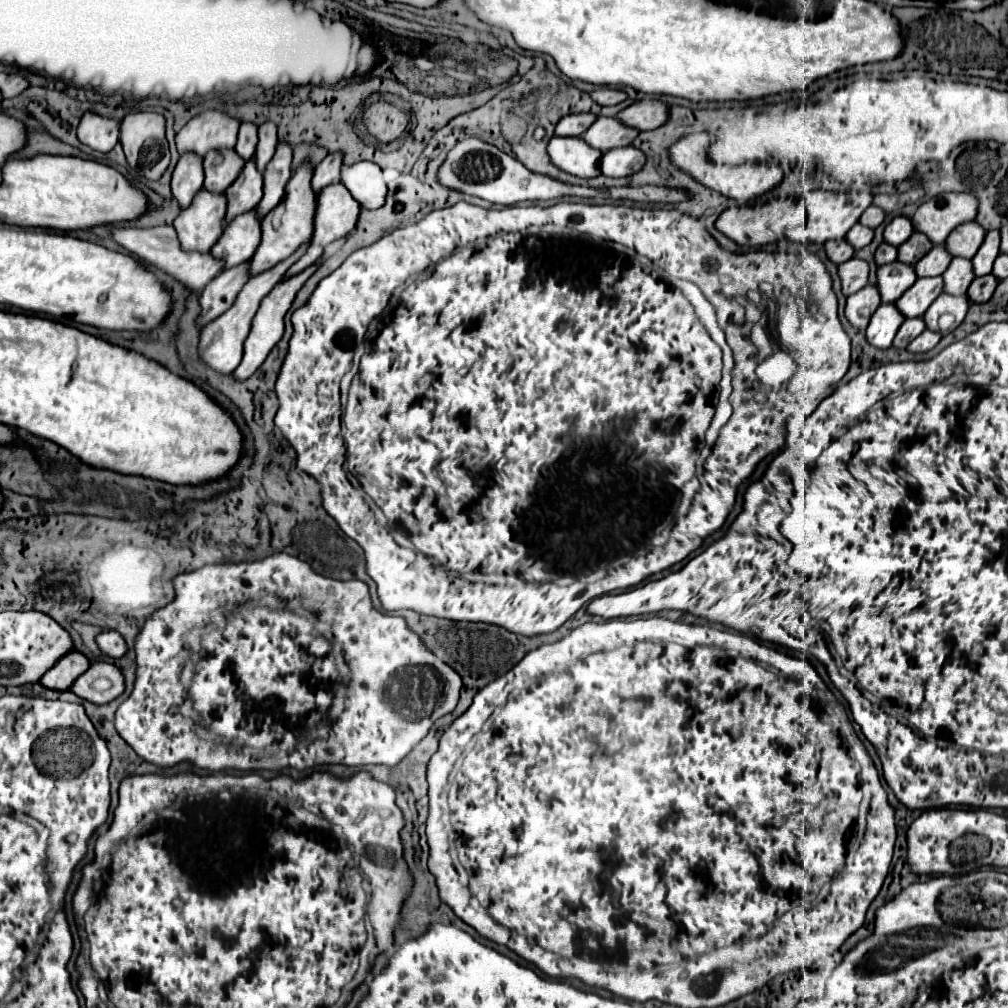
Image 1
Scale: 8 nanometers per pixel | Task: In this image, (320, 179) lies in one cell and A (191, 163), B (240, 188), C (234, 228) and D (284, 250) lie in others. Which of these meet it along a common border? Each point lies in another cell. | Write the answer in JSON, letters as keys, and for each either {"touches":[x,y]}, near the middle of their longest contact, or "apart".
{"A":"apart","B":"apart","C":"apart","D":{"touches":[310,183]}}

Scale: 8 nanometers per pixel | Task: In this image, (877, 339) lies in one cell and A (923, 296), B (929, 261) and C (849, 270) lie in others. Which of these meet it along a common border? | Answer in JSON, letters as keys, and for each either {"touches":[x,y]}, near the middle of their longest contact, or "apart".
{"A":{"touches":[899,310]},"B":"apart","C":"apart"}

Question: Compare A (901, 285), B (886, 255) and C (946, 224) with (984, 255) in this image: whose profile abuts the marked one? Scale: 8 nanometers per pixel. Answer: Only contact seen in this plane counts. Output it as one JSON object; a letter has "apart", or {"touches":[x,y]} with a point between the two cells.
{"A":"apart","B":"apart","C":"apart"}

